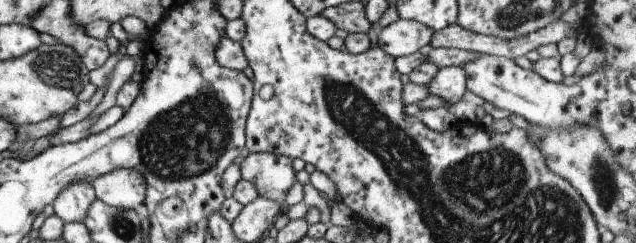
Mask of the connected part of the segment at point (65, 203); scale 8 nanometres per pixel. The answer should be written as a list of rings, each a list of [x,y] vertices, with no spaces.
[[[78,182],[66,187],[54,201],[54,212],[62,221],[84,222],[90,205],[96,200],[95,190],[89,182]]]

